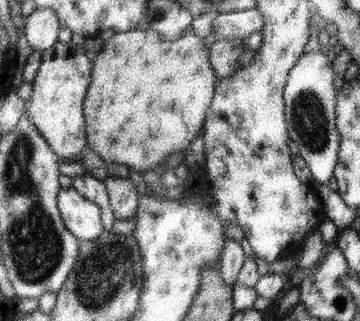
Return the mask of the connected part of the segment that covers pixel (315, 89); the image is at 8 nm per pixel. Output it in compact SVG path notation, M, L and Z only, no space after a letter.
M314 50L302 54L302 57L292 66L283 91L283 98L286 102L287 124L290 126L290 137L296 145L300 157L304 159L309 167L315 186L327 185L332 179L332 171L339 161L340 135L336 127L336 89L332 87L334 83L334 71L328 55L321 50Z

